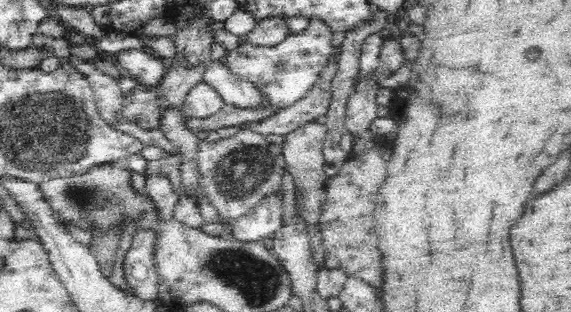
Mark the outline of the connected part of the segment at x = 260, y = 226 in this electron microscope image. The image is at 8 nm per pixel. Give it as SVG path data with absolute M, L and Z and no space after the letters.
M277 189L249 210L247 214L235 219L230 226L237 240L259 242L271 237L283 224L283 190Z

